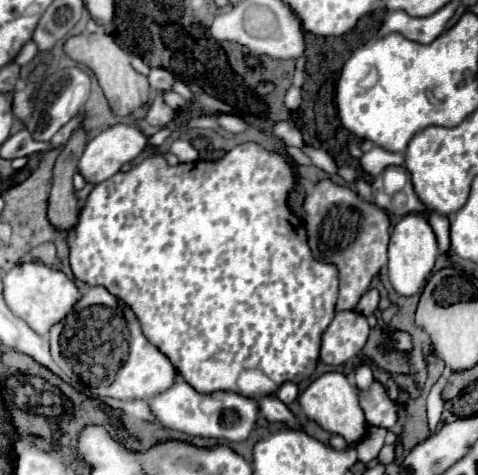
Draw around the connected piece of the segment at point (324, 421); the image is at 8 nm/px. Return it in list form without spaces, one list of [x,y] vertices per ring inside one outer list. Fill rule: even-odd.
[[[327,372],[319,376],[315,382],[309,384],[309,388],[301,394],[299,398],[301,408],[305,410],[307,418],[317,422],[323,430],[329,430],[333,434],[339,434],[345,438],[345,442],[355,448],[365,432],[367,432],[367,418],[363,416],[363,408],[359,408],[359,396],[355,386],[347,380],[345,374],[341,372]]]

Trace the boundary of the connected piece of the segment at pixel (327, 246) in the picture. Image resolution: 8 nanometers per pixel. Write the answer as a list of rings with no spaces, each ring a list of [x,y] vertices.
[[[323,180],[305,198],[305,226],[313,256],[333,262],[339,268],[339,300],[337,310],[353,310],[371,284],[371,278],[387,264],[389,218],[375,204],[363,202],[349,186]]]

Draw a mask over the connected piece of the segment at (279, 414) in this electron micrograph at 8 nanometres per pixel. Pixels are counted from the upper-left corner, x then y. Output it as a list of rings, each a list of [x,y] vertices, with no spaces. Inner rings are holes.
[[[265,396],[259,400],[259,408],[263,412],[263,416],[269,422],[285,422],[289,428],[303,428],[297,420],[297,416],[287,408],[287,404],[283,404],[279,398],[275,396]]]

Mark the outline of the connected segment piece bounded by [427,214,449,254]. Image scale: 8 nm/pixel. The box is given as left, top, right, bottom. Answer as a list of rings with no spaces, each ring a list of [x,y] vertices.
[[[427,214],[429,222],[435,226],[435,236],[437,236],[437,242],[439,242],[439,248],[441,248],[441,254],[447,252],[449,248],[449,218],[447,216],[441,216],[441,214]]]

